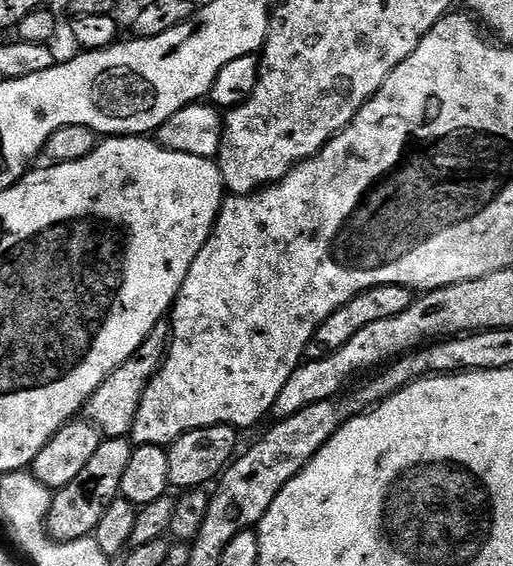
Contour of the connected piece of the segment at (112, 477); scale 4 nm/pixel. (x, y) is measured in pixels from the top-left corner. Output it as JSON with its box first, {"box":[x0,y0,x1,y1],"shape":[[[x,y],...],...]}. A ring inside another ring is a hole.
{"box":[47,438,134,542],"shape":[[[105,438],[95,456],[91,456],[87,468],[83,468],[71,484],[54,493],[47,523],[49,536],[54,542],[88,538],[96,531],[99,520],[103,520],[103,512],[107,512],[107,508],[120,495],[123,471],[131,461],[134,449],[134,443],[129,438]]]}

